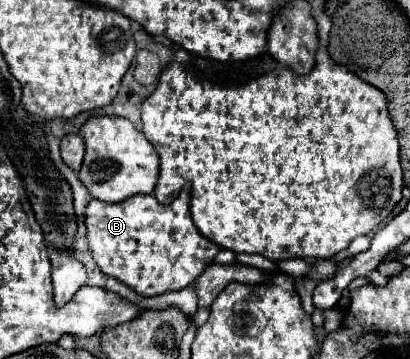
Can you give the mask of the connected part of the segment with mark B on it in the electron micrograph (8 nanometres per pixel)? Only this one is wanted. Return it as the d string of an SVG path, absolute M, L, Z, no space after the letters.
M184 189L170 205L162 205L154 195L128 197L122 203L92 199L86 207L88 245L98 267L132 287L140 295L162 295L188 287L222 251L198 233L190 215L190 191Z

